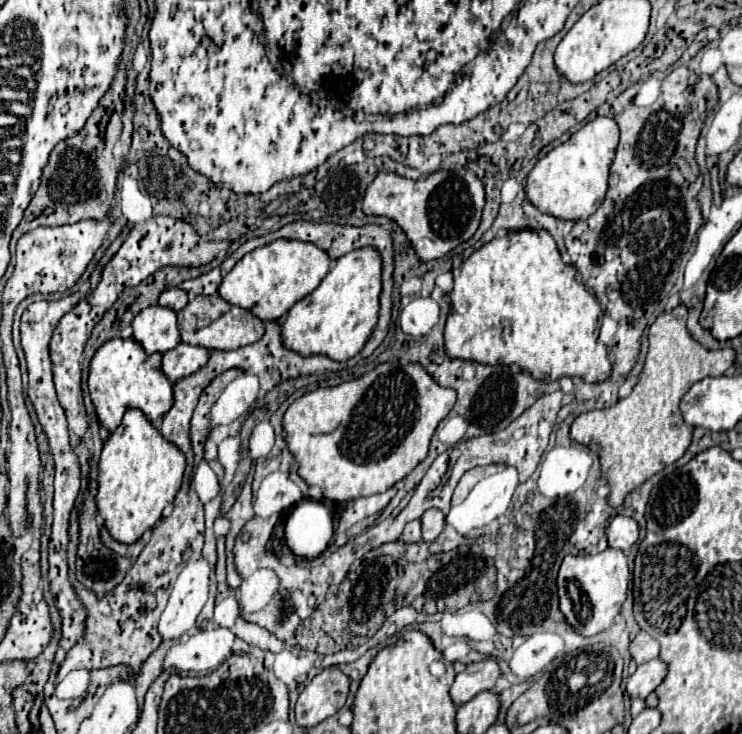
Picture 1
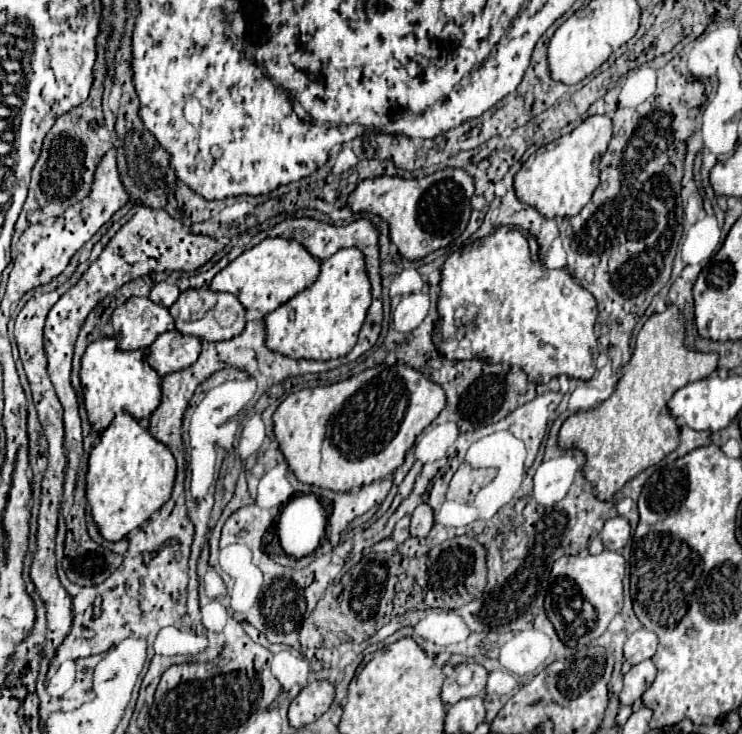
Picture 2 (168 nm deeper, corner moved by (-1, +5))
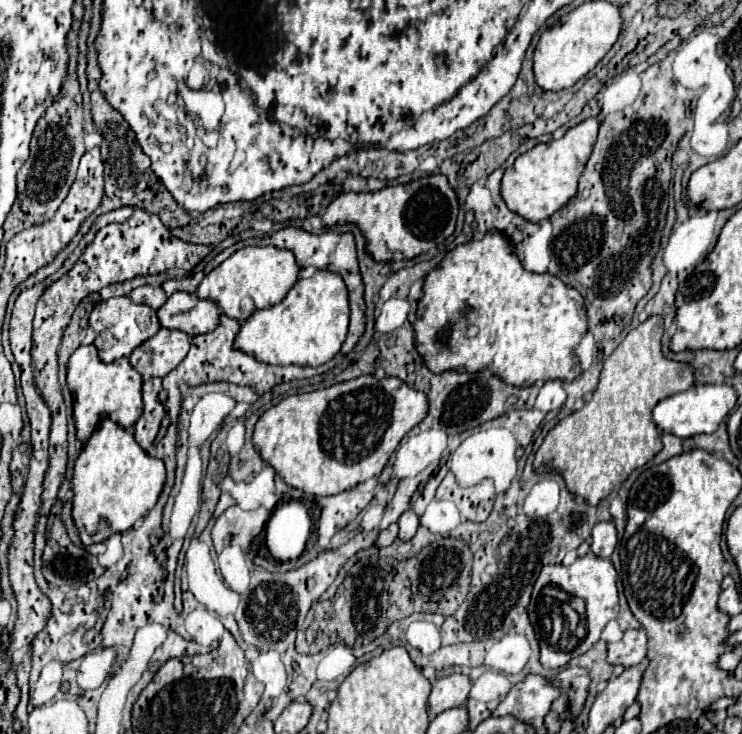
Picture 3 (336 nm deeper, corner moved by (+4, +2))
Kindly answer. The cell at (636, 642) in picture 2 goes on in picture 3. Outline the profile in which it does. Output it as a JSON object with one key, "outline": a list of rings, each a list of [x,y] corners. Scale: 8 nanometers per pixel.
{"outline":[[[625,630],[619,642],[607,644],[607,662],[623,664],[625,668],[637,666],[647,654],[647,636],[645,630]]]}

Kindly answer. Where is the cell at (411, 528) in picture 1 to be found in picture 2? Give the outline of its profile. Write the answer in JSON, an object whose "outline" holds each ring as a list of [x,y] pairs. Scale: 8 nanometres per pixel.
{"outline":[[[410,515],[402,517],[402,519],[396,523],[394,533],[392,533],[392,539],[398,541],[398,543],[404,543],[408,537],[410,537]]]}

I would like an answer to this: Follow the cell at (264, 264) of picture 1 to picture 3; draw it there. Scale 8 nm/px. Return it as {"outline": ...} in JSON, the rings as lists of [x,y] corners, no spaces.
{"outline":[[[245,246],[211,270],[197,286],[197,296],[215,302],[223,314],[245,322],[255,310],[279,304],[297,282],[299,266],[289,250],[273,246]]]}

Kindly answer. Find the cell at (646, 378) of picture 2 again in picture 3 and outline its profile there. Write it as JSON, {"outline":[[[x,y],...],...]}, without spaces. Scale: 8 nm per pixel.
{"outline":[[[651,316],[645,322],[641,322],[637,328],[629,330],[625,340],[603,362],[599,384],[591,400],[585,402],[581,410],[559,420],[545,436],[533,460],[535,472],[543,474],[547,470],[555,470],[557,474],[563,476],[569,492],[583,496],[589,504],[595,506],[603,498],[607,498],[615,486],[621,486],[635,468],[647,464],[663,448],[661,434],[651,420],[651,410],[655,408],[657,400],[663,400],[665,396],[673,396],[677,392],[691,388],[693,370],[687,364],[667,360],[661,354],[661,336],[663,336],[663,316]]]}

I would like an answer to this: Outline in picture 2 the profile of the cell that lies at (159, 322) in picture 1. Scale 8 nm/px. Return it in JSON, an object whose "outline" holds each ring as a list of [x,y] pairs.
{"outline":[[[130,297],[112,313],[112,325],[118,331],[120,349],[146,349],[156,337],[174,329],[174,317],[146,297]]]}

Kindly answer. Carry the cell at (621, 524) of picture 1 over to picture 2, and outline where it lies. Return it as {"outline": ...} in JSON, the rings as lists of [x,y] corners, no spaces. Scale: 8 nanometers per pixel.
{"outline":[[[616,515],[616,517],[608,519],[604,523],[604,529],[602,529],[600,537],[602,537],[602,543],[604,543],[606,549],[620,551],[630,539],[630,523],[628,523],[628,519],[622,517],[622,515]]]}

